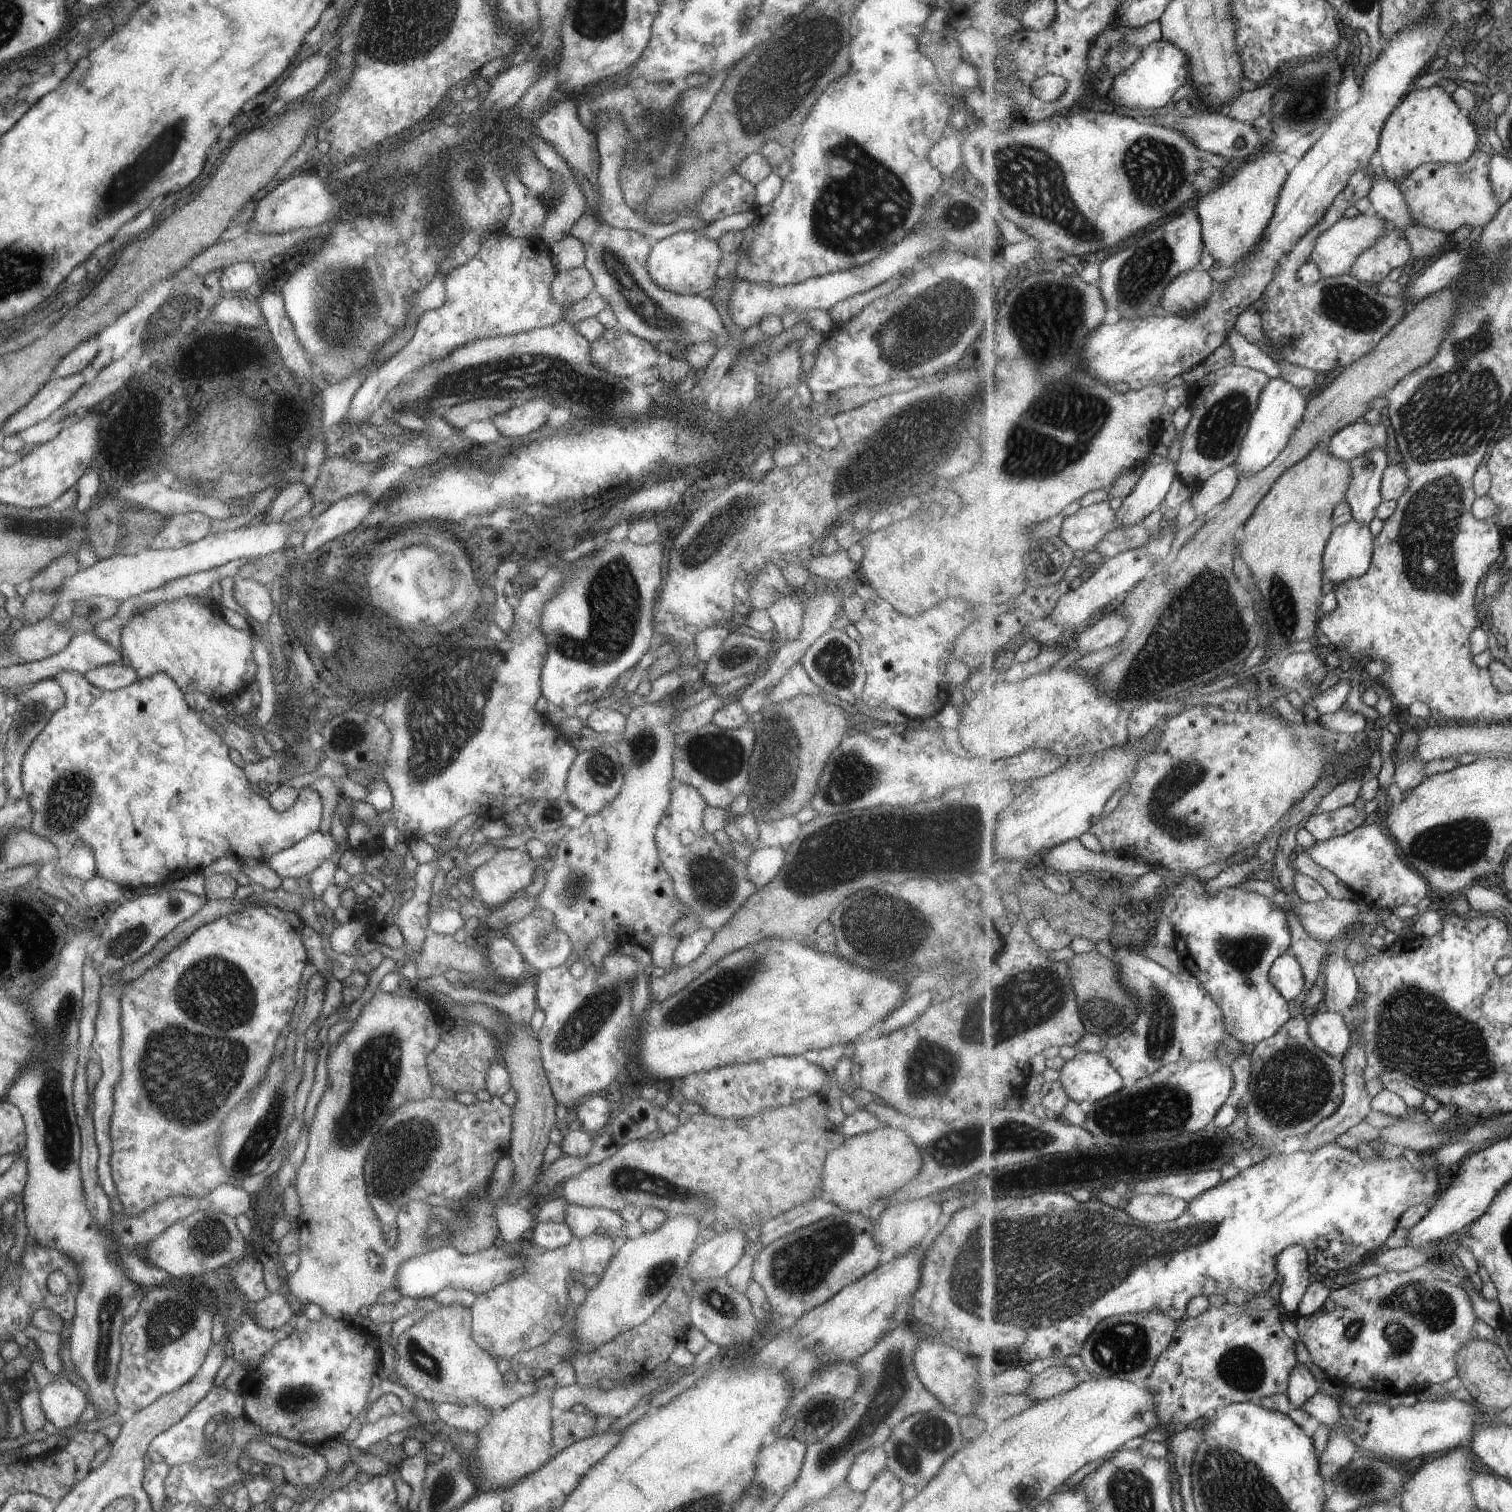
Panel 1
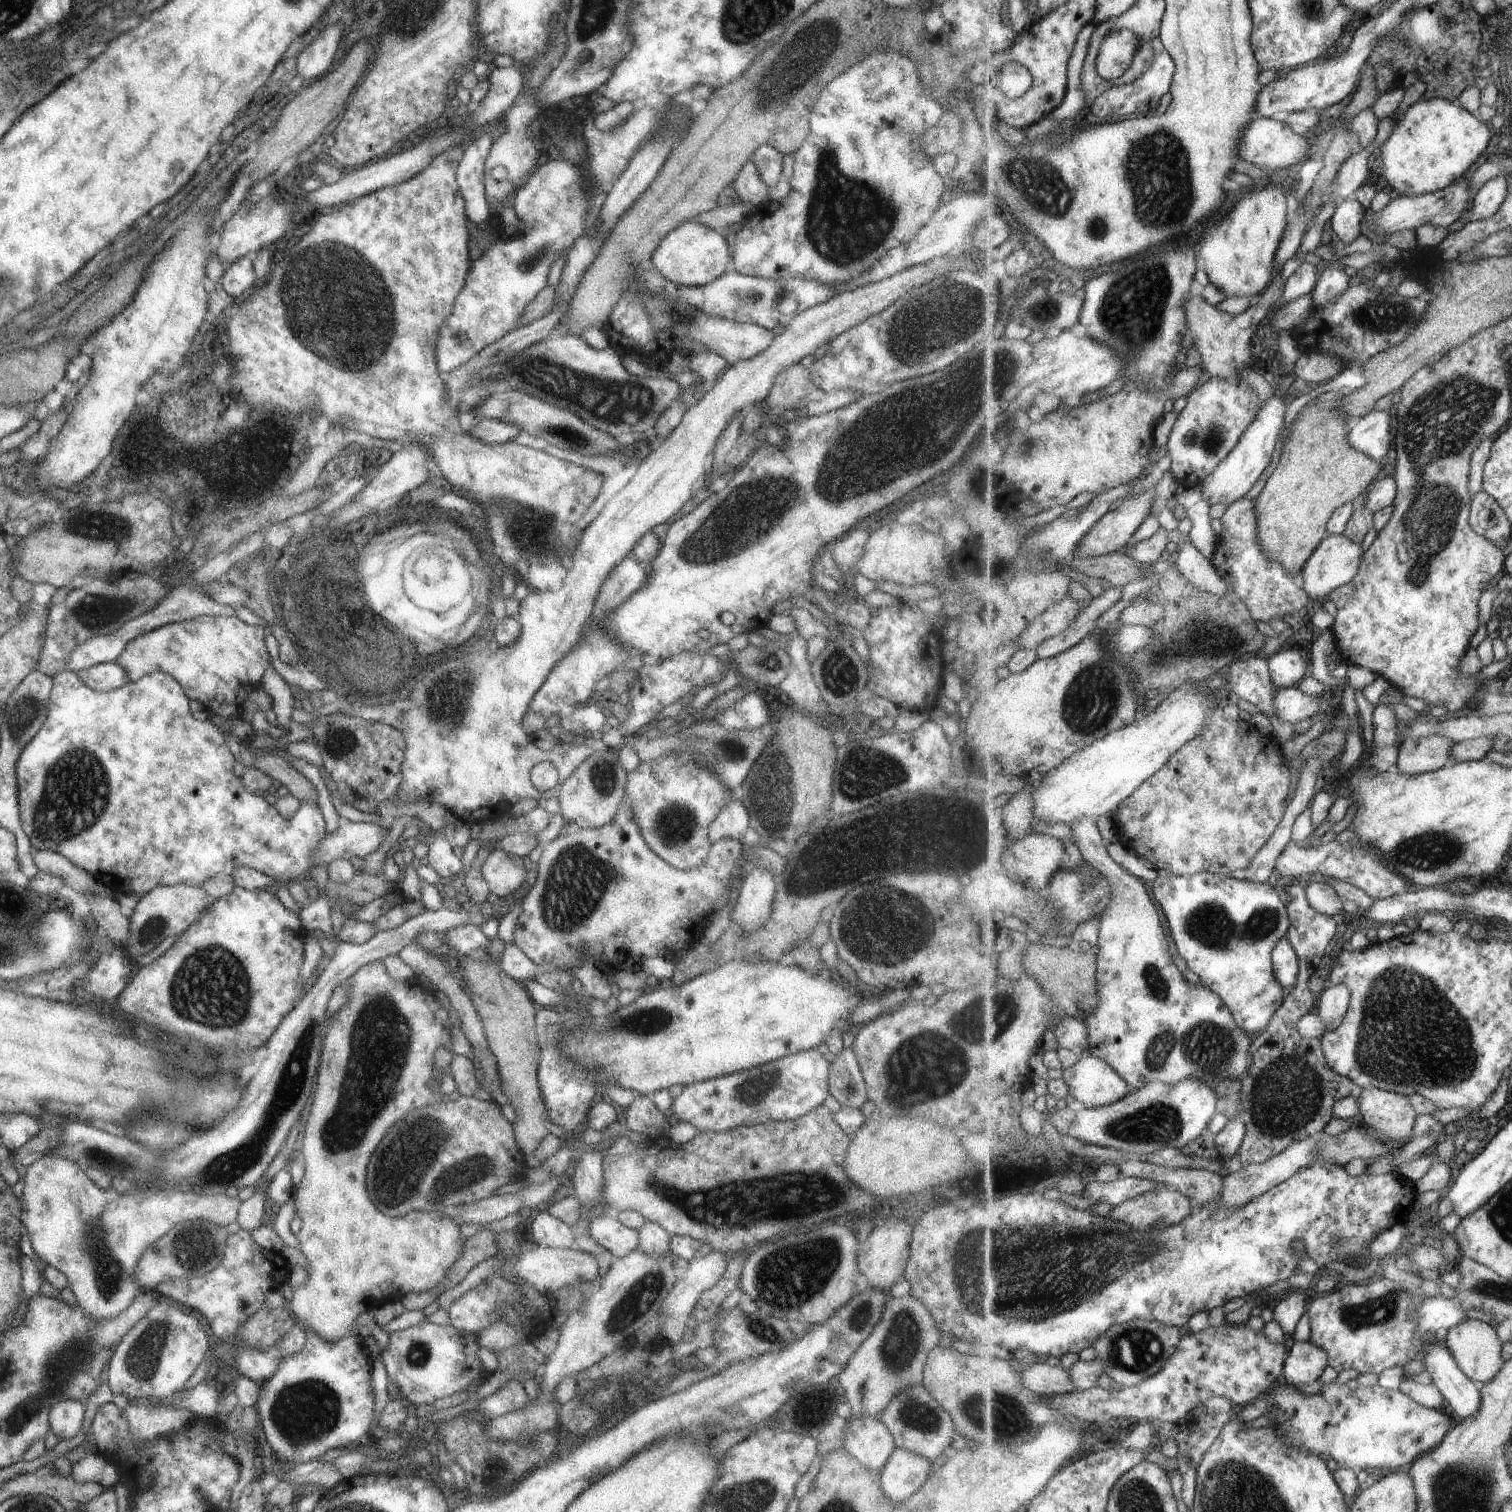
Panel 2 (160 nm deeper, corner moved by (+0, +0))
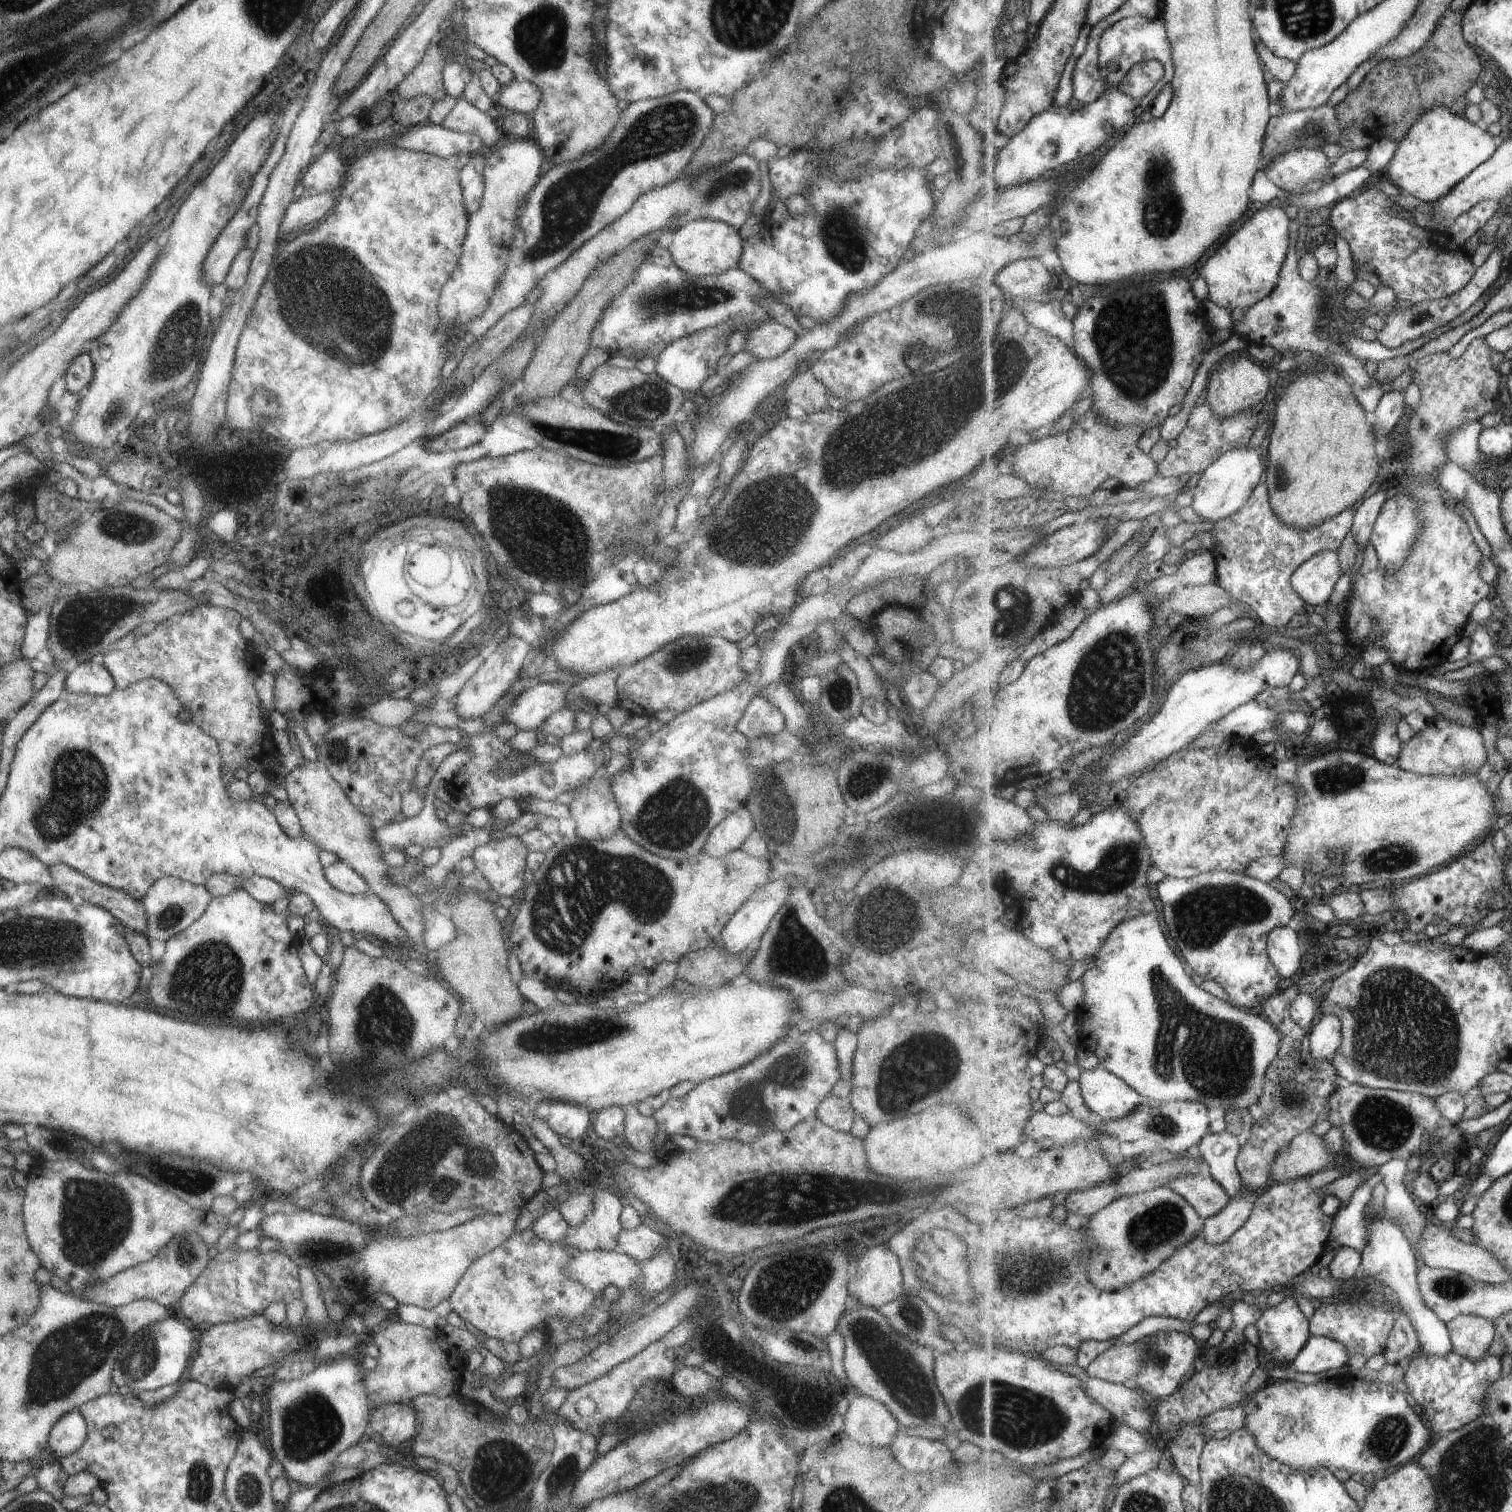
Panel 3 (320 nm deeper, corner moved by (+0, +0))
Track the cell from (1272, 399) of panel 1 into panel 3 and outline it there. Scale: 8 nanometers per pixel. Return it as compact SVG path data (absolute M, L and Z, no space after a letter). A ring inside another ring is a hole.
M1260 446L1253 449L1242 447L1225 453L1201 474L1200 480L1192 490L1191 507L1202 520L1214 523L1224 521L1247 504L1253 490L1261 484L1263 471L1266 470L1266 452L1259 448Z

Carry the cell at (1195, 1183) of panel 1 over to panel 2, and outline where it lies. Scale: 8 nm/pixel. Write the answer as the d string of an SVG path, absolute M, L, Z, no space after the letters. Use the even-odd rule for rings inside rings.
M1121 1177L1115 1181L1102 1183L1089 1178L1087 1190L1084 1190L1085 1198L1092 1204L1106 1202L1112 1208L1127 1202L1127 1199L1134 1199L1142 1194L1151 1192L1158 1188L1156 1182L1141 1177Z

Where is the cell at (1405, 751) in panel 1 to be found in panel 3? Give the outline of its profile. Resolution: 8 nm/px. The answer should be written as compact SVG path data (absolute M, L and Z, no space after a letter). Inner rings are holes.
M1437 716L1430 720L1425 730L1415 733L1408 741L1402 742L1401 754L1394 765L1420 775L1464 777L1479 774L1485 762L1487 762L1487 748L1480 728L1473 728L1473 724L1461 724L1459 721Z

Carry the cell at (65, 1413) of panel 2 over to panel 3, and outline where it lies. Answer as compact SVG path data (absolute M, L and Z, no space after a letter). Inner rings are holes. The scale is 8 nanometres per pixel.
M77 1409L64 1414L49 1431L46 1448L57 1458L77 1450L86 1437L86 1424Z

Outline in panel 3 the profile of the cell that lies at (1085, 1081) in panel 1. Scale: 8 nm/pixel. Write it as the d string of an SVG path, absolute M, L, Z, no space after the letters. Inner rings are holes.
M1103 1066L1083 1070L1079 1082L1089 1108L1105 1121L1127 1117L1145 1100L1124 1078Z

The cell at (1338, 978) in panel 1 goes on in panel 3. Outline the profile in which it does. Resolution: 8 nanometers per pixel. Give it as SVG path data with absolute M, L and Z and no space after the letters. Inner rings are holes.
M1322 1014L1321 1020L1309 1030L1310 1049L1316 1061L1331 1063L1343 1042L1341 1019L1334 1014Z

